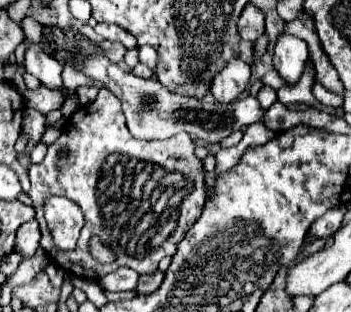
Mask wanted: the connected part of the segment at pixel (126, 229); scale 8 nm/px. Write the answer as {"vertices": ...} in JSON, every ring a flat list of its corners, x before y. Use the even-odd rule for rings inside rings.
{"vertices":[[101,89,97,99,89,105,83,105,75,111,75,115,67,121,61,137,47,147,47,157,39,165,31,165,29,179,31,179,31,191,29,197,35,207,35,217,39,221,41,229,41,247,47,251,51,261,59,265,63,271,85,277,85,279,101,279,103,275,119,269,129,267,137,273,155,273,157,263,173,255,177,251,179,241,185,237,185,233,191,229,191,225,197,221,197,217,203,211,205,205,205,169,203,163,193,153,195,145,187,133,179,133,165,141,141,141,135,139,127,127,125,127,125,115,119,107,119,99,111,93],[69,147,69,159,59,157,59,149],[61,195,79,205,85,217,85,225,81,231,81,237,77,241,77,247,73,251,61,251,53,245,53,239,49,235,45,217,43,217,43,201,45,197],[97,235,101,241,111,247,117,255,117,261,111,265,105,263,93,263,93,255,89,251,89,239]]}

